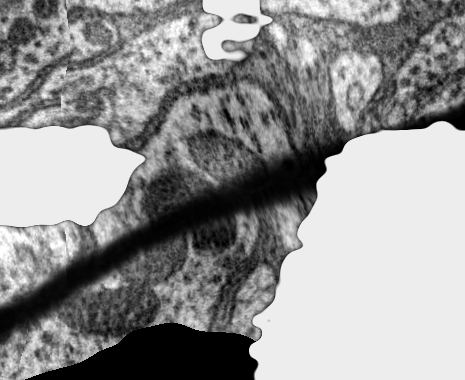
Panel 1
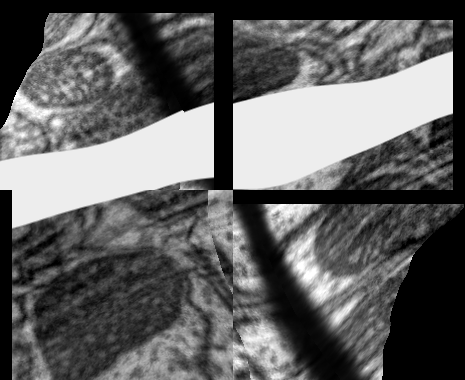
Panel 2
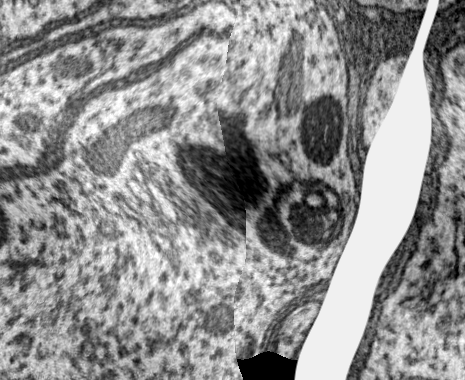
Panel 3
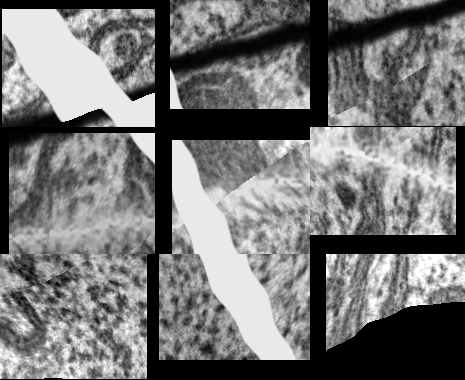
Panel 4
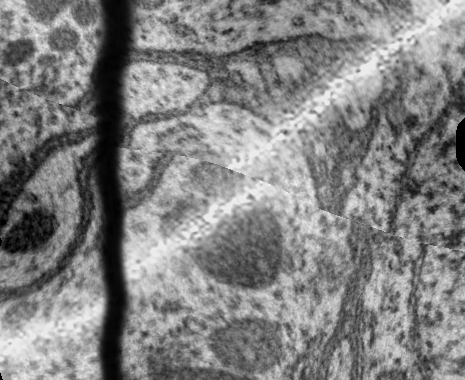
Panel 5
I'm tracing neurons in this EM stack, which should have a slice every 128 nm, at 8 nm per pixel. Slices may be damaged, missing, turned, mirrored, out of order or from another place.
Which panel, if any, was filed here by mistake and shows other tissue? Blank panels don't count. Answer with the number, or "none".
2

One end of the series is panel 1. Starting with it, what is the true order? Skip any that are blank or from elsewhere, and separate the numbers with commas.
1, 5, 4, 3

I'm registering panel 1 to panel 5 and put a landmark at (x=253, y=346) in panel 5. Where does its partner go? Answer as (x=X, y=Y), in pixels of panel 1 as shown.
(x=153, y=255)

